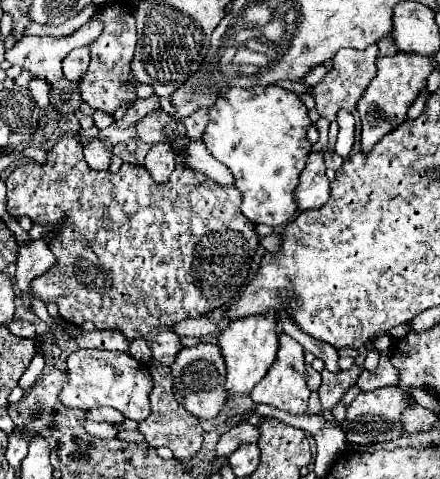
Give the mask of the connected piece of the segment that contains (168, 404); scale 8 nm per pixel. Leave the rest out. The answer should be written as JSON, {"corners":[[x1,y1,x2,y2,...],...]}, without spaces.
{"corners":[[150,363,148,367,150,367,152,381,154,381,154,387,150,391,152,413,148,415,148,419,144,419,144,421,138,423,136,431,140,431,152,447,166,445,166,447,170,447,174,451,174,457,178,461,186,461,188,457,194,457,196,451,202,445,202,427,200,427,200,421,194,415,190,415,182,405,178,405,178,401,174,399,170,367,160,365,160,363]]}

